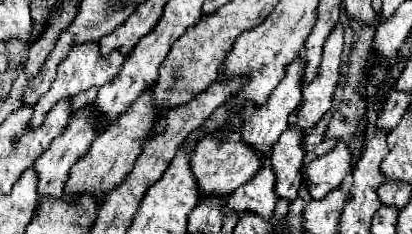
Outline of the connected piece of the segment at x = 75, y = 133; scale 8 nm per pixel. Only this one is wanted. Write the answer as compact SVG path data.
M90 106L78 110L74 120L70 120L68 128L58 138L54 138L50 148L34 162L34 170L38 176L38 188L36 188L36 192L40 196L38 202L42 202L42 198L56 198L56 200L62 198L62 188L66 184L66 176L68 176L70 168L76 164L78 158L82 158L88 152L90 144L98 136L96 132L90 132L90 128L86 128L86 112L90 112Z

